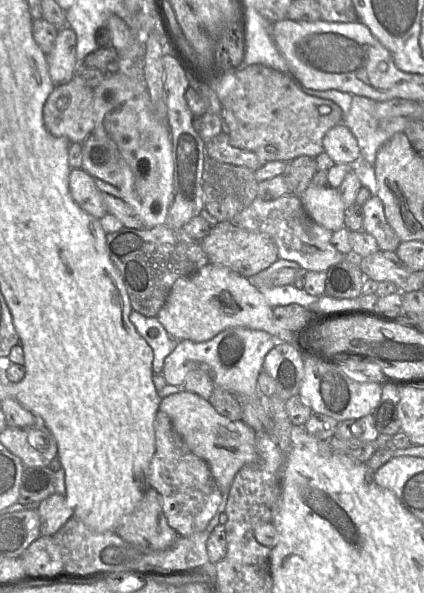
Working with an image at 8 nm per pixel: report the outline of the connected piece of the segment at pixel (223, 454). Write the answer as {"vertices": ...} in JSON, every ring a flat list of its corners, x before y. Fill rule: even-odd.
{"vertices":[[185,390,163,397,159,410,169,417,174,430,189,450,207,463,222,493,222,499,226,497,228,500,238,471,258,459,255,431,242,420,232,421,224,417,208,400]]}

